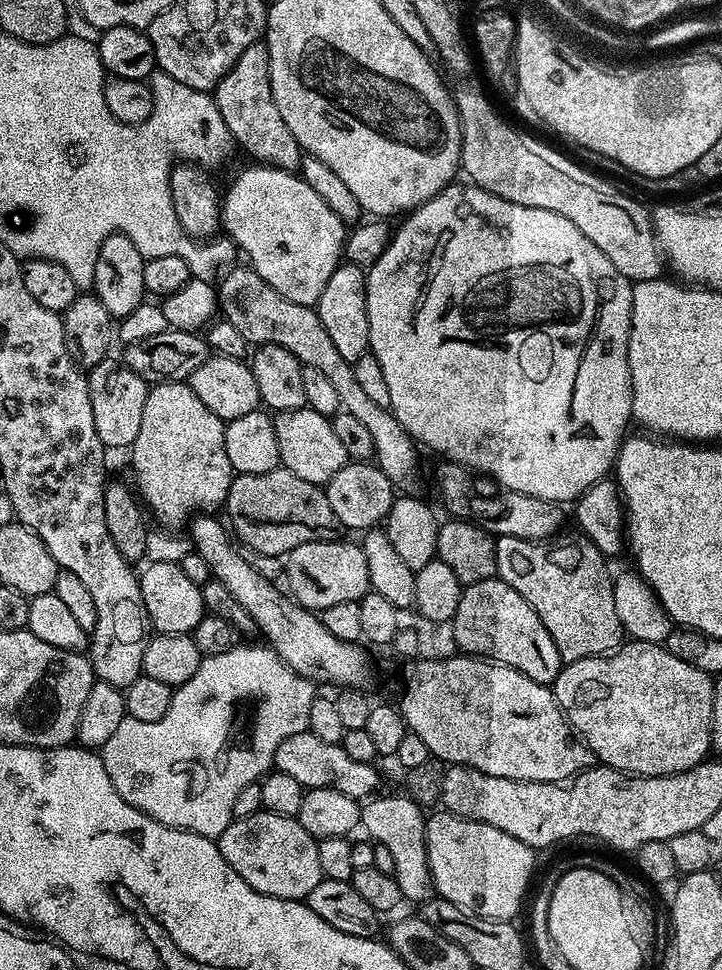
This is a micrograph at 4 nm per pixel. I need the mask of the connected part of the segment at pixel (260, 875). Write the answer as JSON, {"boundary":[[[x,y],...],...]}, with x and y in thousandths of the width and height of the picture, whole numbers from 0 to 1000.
{"boundary":[[[356,835],[348,841],[323,844],[316,853],[321,858],[312,855],[302,863],[303,886],[306,882],[352,919],[361,920],[361,925],[377,924],[381,920],[391,919],[395,913],[402,919],[399,921],[409,921],[411,925],[421,926],[425,925],[428,916],[445,906],[446,900],[436,873],[431,869],[427,871],[429,858],[416,851],[410,841],[393,841],[389,837]]]}

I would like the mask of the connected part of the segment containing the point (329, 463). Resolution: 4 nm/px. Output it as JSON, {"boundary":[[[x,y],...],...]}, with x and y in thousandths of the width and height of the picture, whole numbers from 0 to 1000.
{"boundary":[[[422,419],[406,425],[389,425],[381,430],[382,438],[382,466],[388,470],[386,477],[399,486],[406,487],[416,495],[439,501],[454,501],[464,496],[465,490],[476,484],[478,478],[485,474],[485,463],[471,451],[467,438],[458,437],[443,425],[436,425],[436,420]]]}

